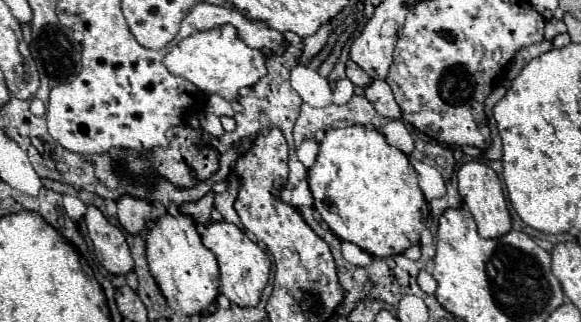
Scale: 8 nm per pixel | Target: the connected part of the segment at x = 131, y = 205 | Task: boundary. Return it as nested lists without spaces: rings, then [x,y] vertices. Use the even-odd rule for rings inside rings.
[[[121,196],[117,200],[117,208],[119,208],[117,218],[121,226],[131,234],[141,232],[145,224],[151,220],[151,204],[147,200],[133,198],[133,196]]]

